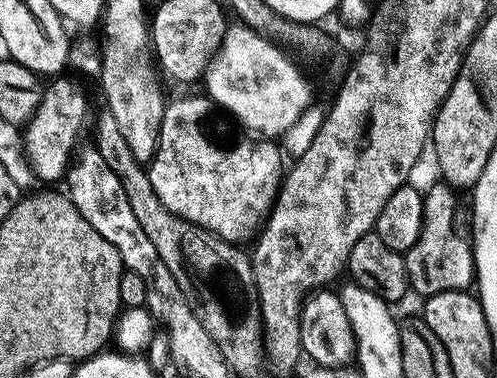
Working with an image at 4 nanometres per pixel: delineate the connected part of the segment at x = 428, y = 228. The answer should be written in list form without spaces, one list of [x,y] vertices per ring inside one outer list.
[[[446,184],[433,186],[429,192],[429,201],[438,202],[435,206],[427,205],[422,212],[422,231],[414,247],[405,251],[407,280],[409,289],[415,294],[429,296],[440,292],[471,289],[476,278],[474,252],[469,241],[466,242],[454,231],[454,218],[450,215],[450,206],[446,201],[452,194]]]

